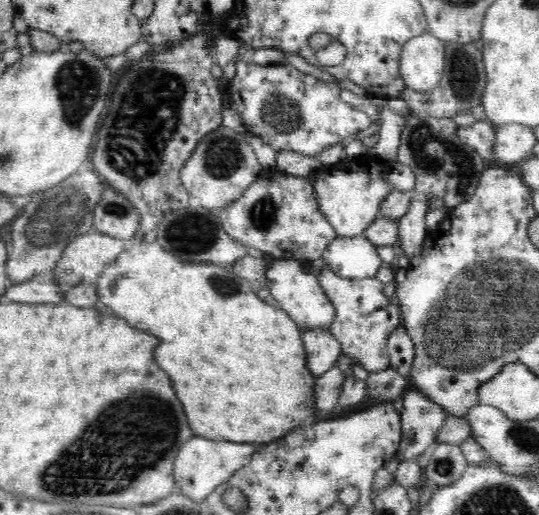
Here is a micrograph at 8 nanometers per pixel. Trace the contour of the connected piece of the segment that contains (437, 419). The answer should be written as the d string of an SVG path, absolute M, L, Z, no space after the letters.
M411 385L404 391L398 410L401 415L401 442L396 462L415 460L437 443L437 433L449 413Z

